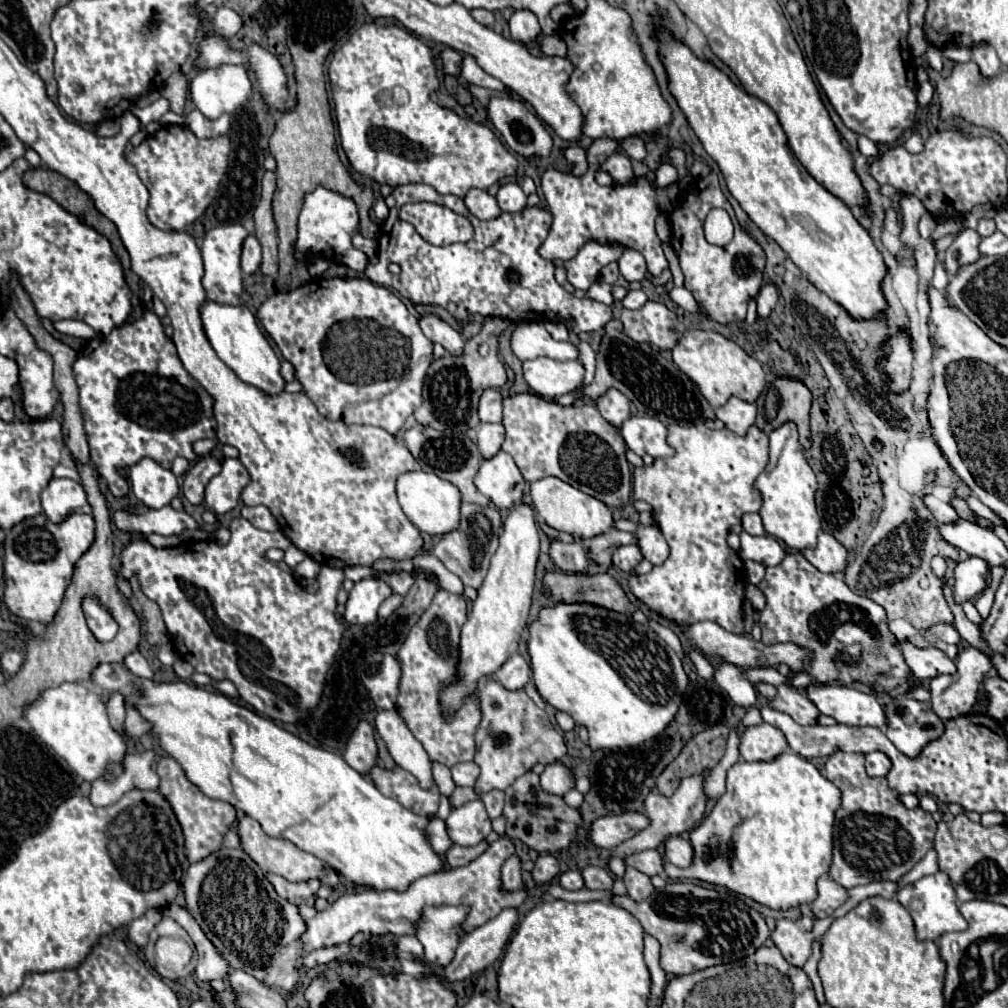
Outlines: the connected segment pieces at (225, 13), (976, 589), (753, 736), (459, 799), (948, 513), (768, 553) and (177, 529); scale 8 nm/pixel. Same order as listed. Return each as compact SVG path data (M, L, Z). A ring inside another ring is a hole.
M219 7L215 21L213 21L213 35L221 39L231 39L241 27L241 17L227 7Z
M971 555L965 561L959 561L955 567L955 601L963 603L967 599L977 597L985 587L987 587L987 571L989 563L981 557Z
M761 723L761 725L747 727L741 733L739 755L745 761L771 761L783 751L787 751L785 735L773 725Z
M457 787L449 799L453 801L453 807L461 807L463 803L467 803L475 797L477 797L477 793L475 793L473 787Z
M925 495L921 501L923 501L923 505L933 513L933 517L935 517L939 523L941 523L941 521L953 521L953 517L957 517L955 509L953 509L949 503L937 499L935 495Z
M741 533L741 549L739 555L745 559L753 559L765 567L773 567L779 565L785 557L785 549L779 545L777 539L769 537L769 535L761 535L761 537L753 537L749 533Z
M165 505L161 509L149 509L147 513L129 513L129 511L117 511L113 515L115 525L119 531L127 533L159 533L159 535L177 535L185 529L199 529L197 521L187 515L185 511L177 511L171 505Z

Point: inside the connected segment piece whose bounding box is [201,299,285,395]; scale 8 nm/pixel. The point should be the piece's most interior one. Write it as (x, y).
(232, 330)

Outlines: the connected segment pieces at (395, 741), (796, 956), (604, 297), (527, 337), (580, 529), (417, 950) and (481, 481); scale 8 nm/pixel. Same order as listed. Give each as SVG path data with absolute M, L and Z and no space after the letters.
M395 709L391 711L379 711L375 717L375 729L381 735L381 739L387 745L389 755L395 759L397 765L413 773L421 787L429 789L433 785L431 775L431 761L423 749L423 745L411 735L411 731L405 727L403 719Z
M781 917L781 919L775 919L775 929L771 933L771 939L791 965L803 967L803 963L809 959L813 951L813 941L827 931L831 921L833 917L819 919L813 923L811 931L805 931L795 921Z
M597 281L589 291L585 291L585 293L579 293L581 297L583 295L587 295L587 297L591 297L591 299L597 299L597 301L603 301L605 305L613 305L614 298L612 293L612 286L601 283L601 281Z
M521 321L511 333L511 349L515 355L525 361L533 359L539 355L567 361L567 359L577 359L577 349L571 343L559 343L555 341L547 329L543 327L541 321Z
M543 477L539 481L533 481L531 497L537 513L547 521L549 527L571 533L573 537L595 537L595 535L607 533L613 527L613 513L603 501L571 487L569 483L557 477Z
M405 935L405 937L401 937L401 939L397 941L397 945L399 945L399 949L403 949L403 951L407 951L407 953L413 953L415 957L421 957L421 955L423 955L423 945L421 945L421 941L419 941L417 937Z
M499 451L491 459L481 459L475 475L475 487L499 509L511 509L523 497L525 479L521 477L513 457L509 457L505 451Z

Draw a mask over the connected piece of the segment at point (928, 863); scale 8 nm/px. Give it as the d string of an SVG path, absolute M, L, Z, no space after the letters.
M932 848L927 852L923 861L919 861L919 865L915 865L915 867L905 875L905 877L901 877L899 887L917 881L921 875L929 875L929 873L937 873L937 871L939 871L938 856L936 850Z

